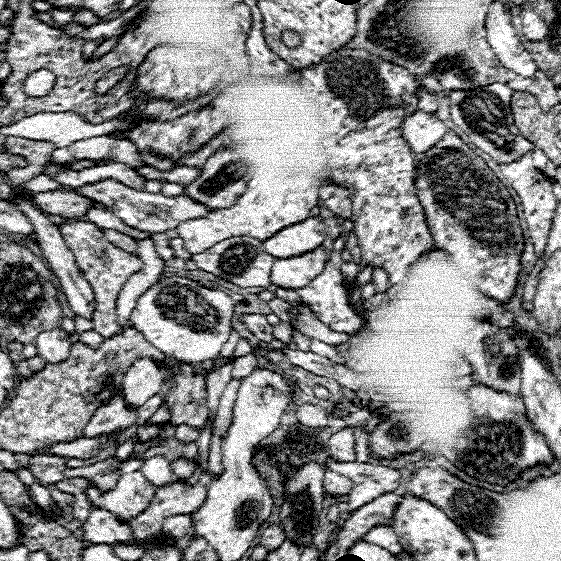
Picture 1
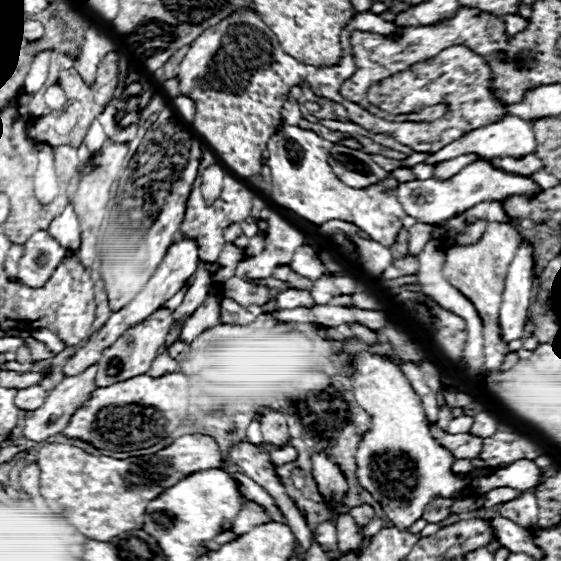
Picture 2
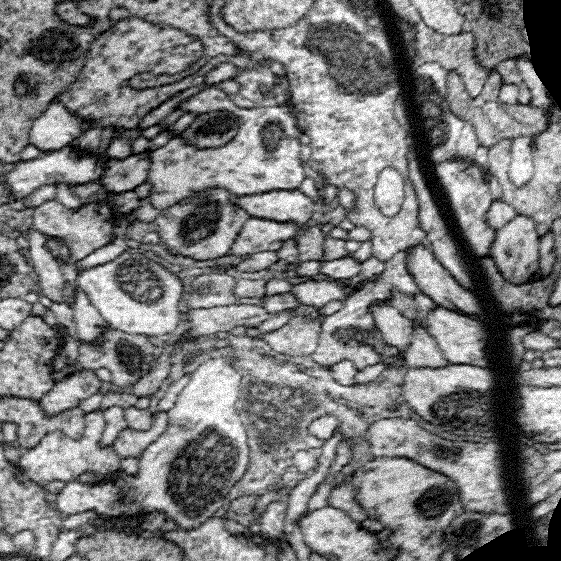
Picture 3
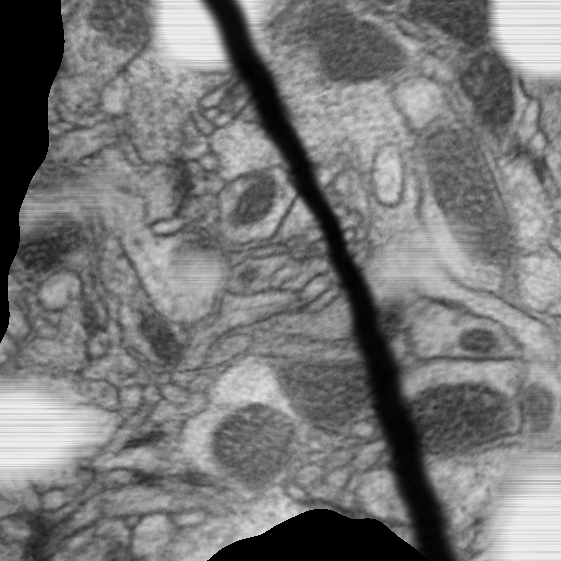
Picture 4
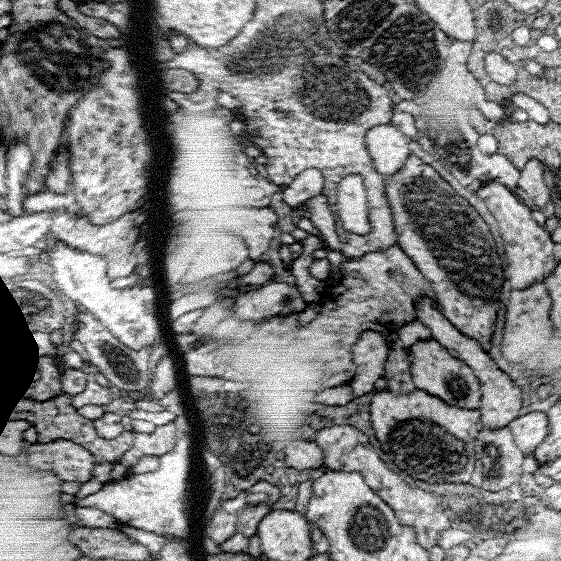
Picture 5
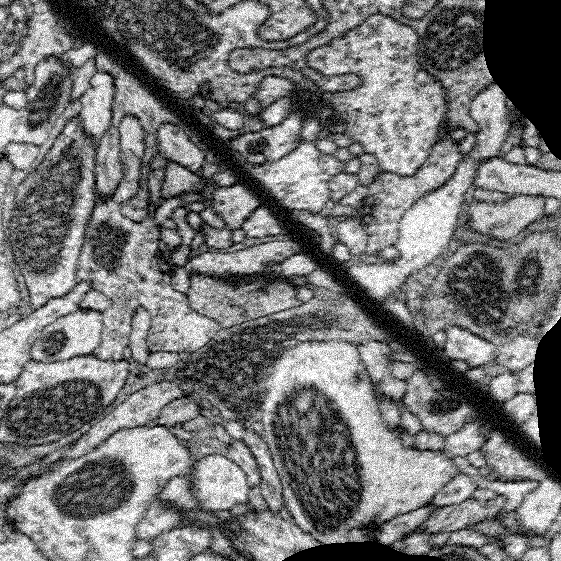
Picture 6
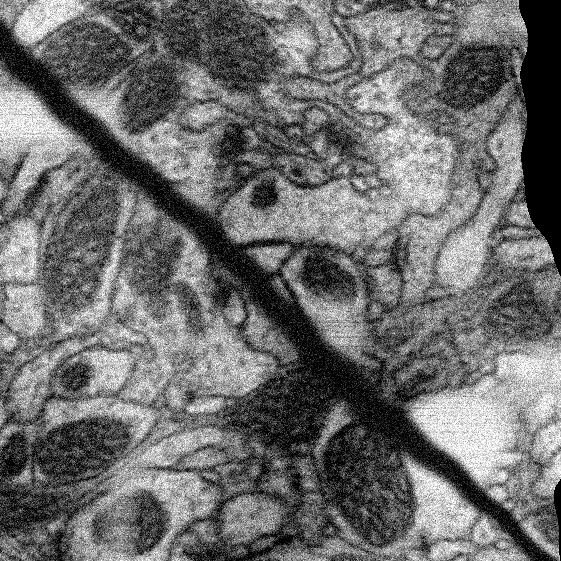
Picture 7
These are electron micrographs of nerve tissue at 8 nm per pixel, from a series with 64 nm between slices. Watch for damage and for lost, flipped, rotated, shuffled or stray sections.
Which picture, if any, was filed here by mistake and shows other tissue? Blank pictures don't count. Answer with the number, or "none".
none

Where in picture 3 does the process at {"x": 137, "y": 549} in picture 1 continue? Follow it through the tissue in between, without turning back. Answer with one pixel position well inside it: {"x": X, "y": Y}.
{"x": 71, "y": 522}

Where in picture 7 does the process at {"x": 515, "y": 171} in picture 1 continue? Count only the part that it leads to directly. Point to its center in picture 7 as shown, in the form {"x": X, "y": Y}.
{"x": 18, "y": 265}

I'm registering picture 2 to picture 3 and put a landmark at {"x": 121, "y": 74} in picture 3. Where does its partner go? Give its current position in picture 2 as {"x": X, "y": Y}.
{"x": 453, "y": 101}

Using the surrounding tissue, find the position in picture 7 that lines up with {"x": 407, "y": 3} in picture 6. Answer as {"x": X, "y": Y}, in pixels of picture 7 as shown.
{"x": 428, "y": 44}

